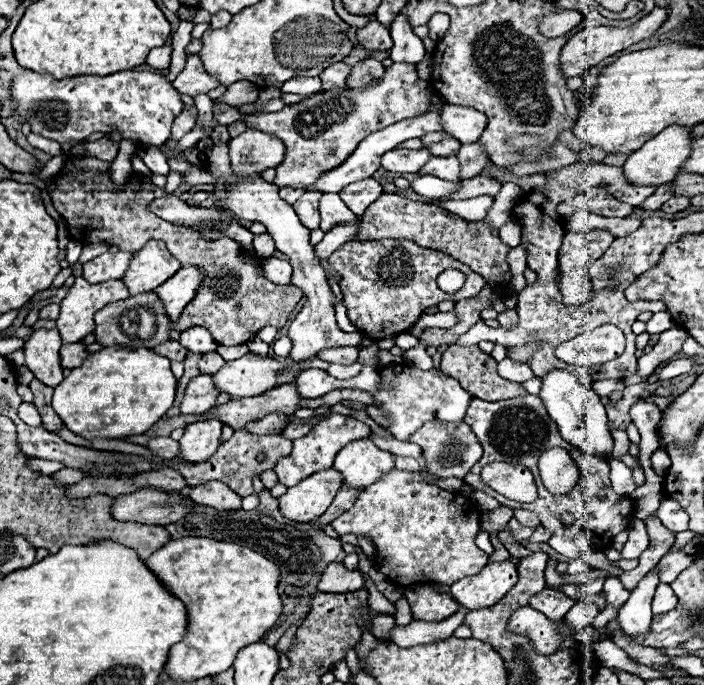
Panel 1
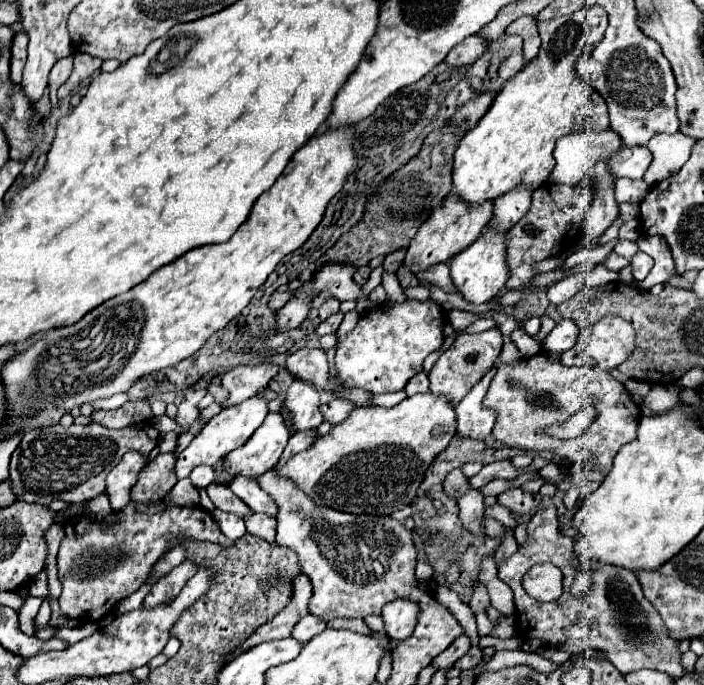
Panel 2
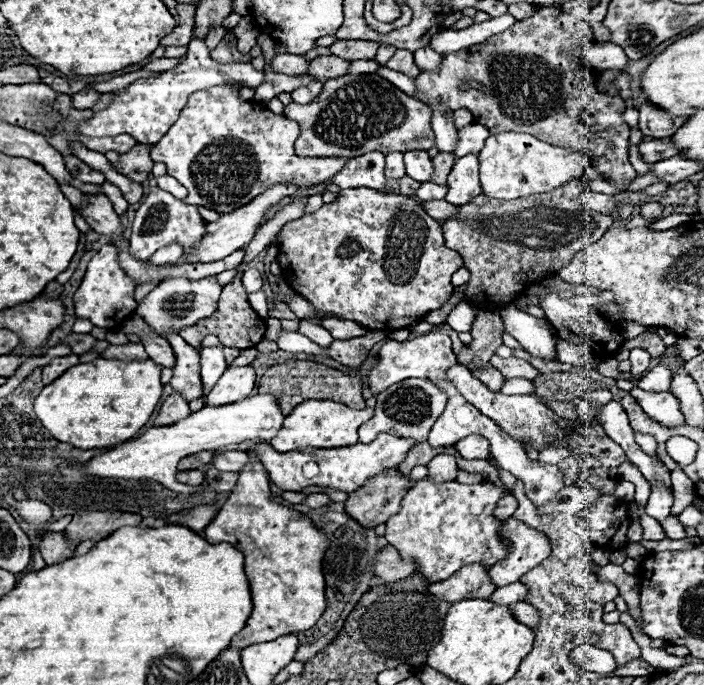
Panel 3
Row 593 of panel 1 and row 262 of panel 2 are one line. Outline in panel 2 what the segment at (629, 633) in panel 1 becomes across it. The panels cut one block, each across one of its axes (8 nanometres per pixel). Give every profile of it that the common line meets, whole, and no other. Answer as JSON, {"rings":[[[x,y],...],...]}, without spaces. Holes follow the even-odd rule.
{"rings":[[[636,252],[636,256],[630,260],[630,266],[632,266],[634,280],[644,280],[650,274],[650,270],[652,270],[654,260],[648,254],[644,254],[644,252]]]}

